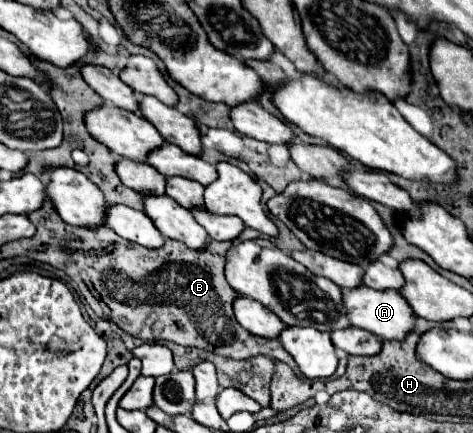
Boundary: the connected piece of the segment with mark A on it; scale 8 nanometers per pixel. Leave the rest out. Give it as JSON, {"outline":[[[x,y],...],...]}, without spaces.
{"outline":[[[357,286],[357,288],[341,288],[343,294],[343,304],[347,306],[347,318],[351,318],[351,324],[357,328],[363,328],[371,334],[377,334],[387,340],[403,340],[405,334],[413,328],[415,324],[415,314],[405,302],[405,298],[399,296],[395,290],[375,290],[367,286]]]}

